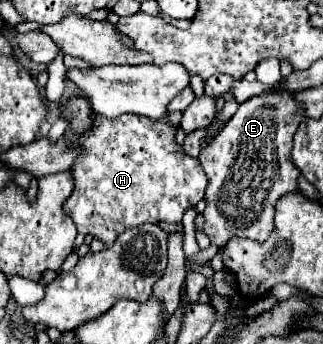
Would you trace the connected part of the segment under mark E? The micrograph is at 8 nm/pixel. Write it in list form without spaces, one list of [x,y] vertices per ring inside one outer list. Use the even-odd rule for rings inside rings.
[[[267,93],[267,97],[255,97],[239,105],[237,113],[229,119],[223,131],[211,141],[207,147],[201,149],[199,161],[207,175],[207,189],[205,201],[207,207],[203,211],[203,231],[211,239],[213,245],[223,247],[231,237],[247,237],[253,241],[263,243],[273,231],[273,209],[275,201],[285,193],[299,191],[297,179],[299,169],[293,165],[291,149],[293,149],[293,135],[303,121],[303,107],[295,105],[291,93]]]

